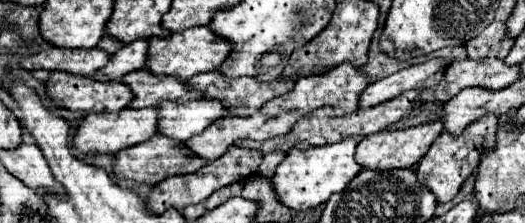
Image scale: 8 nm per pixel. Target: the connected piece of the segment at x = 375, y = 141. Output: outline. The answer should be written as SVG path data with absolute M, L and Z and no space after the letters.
M435 101L435 103L421 103L421 105L413 107L403 119L415 117L419 113L433 113L433 115L437 115L437 119L427 121L425 125L415 125L415 127L407 127L407 129L383 129L383 131L365 135L359 141L359 145L357 145L357 161L361 161L361 165L365 169L379 169L379 171L417 165L419 159L429 151L429 147L437 139L437 135L443 133L443 121L441 121L443 103L439 103L439 101Z

